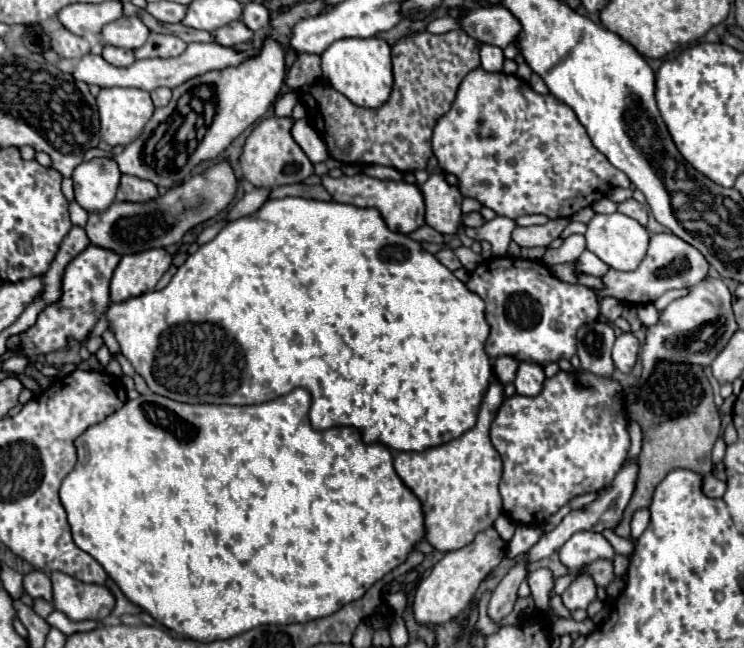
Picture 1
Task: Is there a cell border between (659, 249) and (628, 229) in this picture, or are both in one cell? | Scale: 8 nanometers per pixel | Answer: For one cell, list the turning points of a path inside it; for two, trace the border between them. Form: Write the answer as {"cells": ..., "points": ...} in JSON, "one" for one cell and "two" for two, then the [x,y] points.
{"cells":"two","points":[[609,269],[627,272],[634,271],[636,268],[638,268],[638,266],[642,263],[642,260],[644,260],[644,258],[646,257],[651,235]]}

